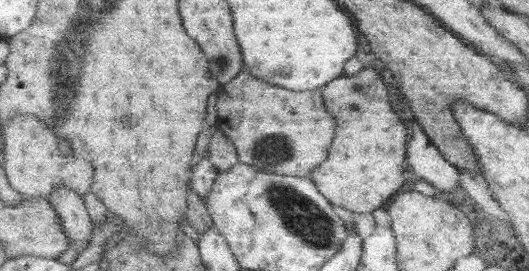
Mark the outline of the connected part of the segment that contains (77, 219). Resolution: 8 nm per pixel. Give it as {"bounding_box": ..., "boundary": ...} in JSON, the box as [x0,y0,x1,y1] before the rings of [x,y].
{"bounding_box":[49,185,95,253],"boundary":[[[60,185],[52,191],[49,200],[60,215],[64,230],[72,239],[72,247],[79,253],[89,247],[95,224],[92,222],[84,197],[74,189]]]}

